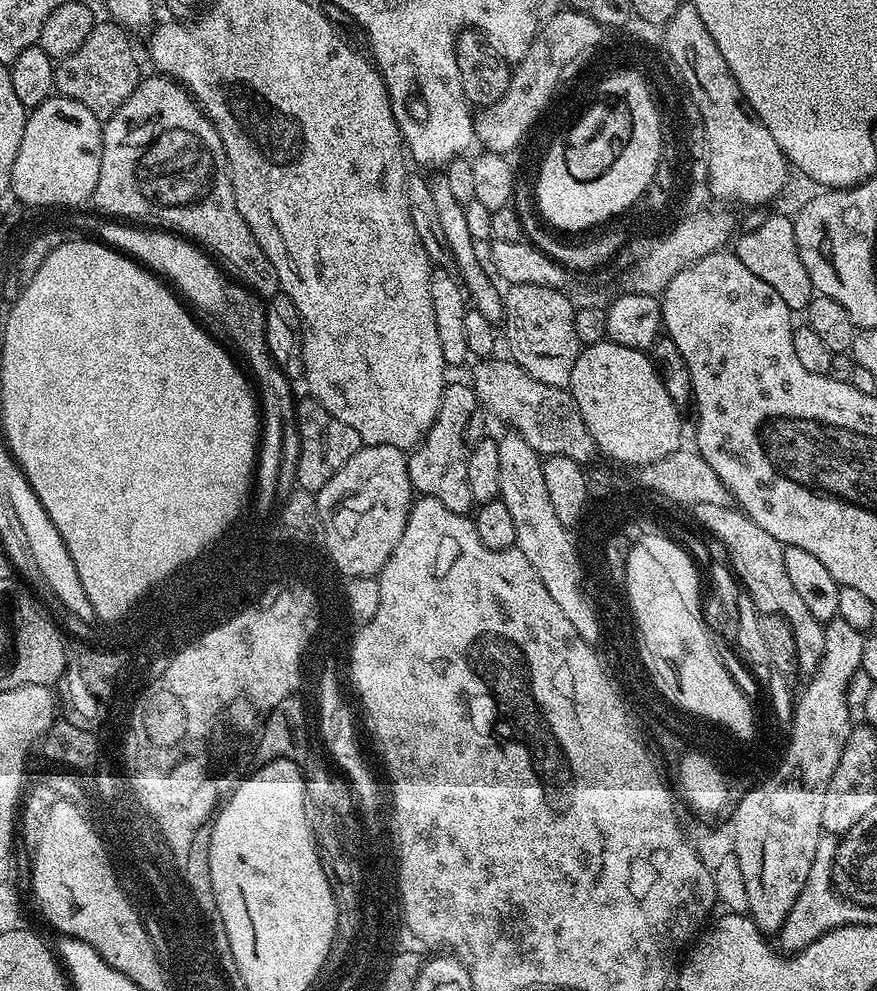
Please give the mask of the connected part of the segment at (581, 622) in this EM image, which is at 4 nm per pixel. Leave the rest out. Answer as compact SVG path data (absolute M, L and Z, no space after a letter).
M505 431L504 437L498 440L498 458L500 459L500 494L499 499L506 502L506 510L510 510L510 515L514 517L514 534L516 535L516 547L526 554L526 562L534 566L538 578L542 578L542 586L546 586L546 591L550 593L550 598L554 598L558 610L570 618L570 626L578 630L578 634L586 642L596 636L596 620L592 620L592 608L584 604L584 596L580 596L580 588L576 588L576 572L582 566L582 560L576 553L576 544L572 541L569 525L563 524L558 513L554 511L554 505L550 503L550 493L546 491L546 478L542 474L544 460L539 452L535 452L517 432Z

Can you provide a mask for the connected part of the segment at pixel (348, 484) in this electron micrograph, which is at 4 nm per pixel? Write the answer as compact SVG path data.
M362 446L346 466L320 491L320 509L328 530L328 544L340 568L350 576L376 576L386 566L398 538L406 530L414 503L405 449L394 446Z

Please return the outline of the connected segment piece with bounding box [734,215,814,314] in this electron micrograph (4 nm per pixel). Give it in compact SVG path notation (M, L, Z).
M768 216L757 228L744 232L734 244L737 258L751 270L756 277L762 278L762 282L768 283L776 293L786 302L789 312L793 314L803 313L814 295L814 289L810 282L810 274L806 274L806 266L802 266L802 258L798 254L798 242L794 238L793 217Z

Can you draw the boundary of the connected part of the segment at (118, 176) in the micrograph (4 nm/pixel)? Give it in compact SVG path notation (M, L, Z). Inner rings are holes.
M163 74L151 75L141 79L134 94L103 125L100 169L98 182L92 185L91 207L105 212L108 218L163 226L211 253L257 297L277 295L278 270L238 214L218 130L182 85Z

